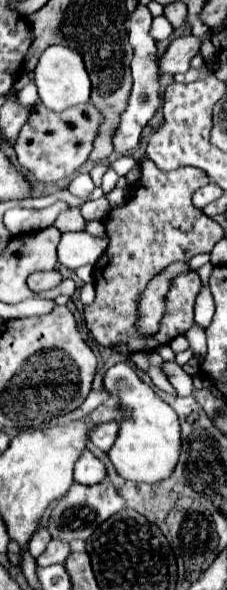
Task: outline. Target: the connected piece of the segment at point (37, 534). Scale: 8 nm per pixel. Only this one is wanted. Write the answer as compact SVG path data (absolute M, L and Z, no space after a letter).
M38 525L36 527L36 531L32 533L32 537L30 537L30 543L28 543L28 549L30 549L30 553L32 553L32 557L38 557L44 549L46 549L46 545L50 543L50 533L48 533L48 527L46 525Z

